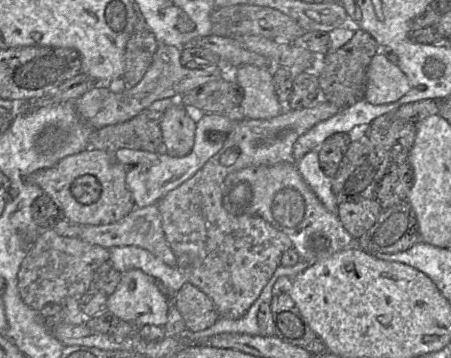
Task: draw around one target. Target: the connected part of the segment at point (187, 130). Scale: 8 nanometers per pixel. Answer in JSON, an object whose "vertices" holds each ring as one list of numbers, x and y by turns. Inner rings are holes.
{"vertices":[[176,103,168,107,159,119,165,153,173,157,188,155,195,143,196,122,186,108]]}

